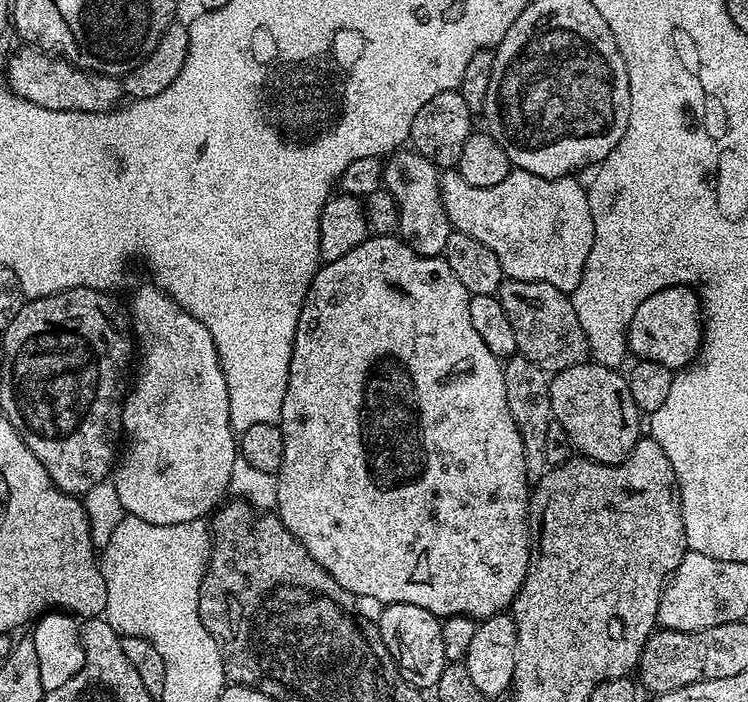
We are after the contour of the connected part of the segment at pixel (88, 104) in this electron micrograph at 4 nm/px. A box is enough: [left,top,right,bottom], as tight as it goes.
[6,46,126,112]

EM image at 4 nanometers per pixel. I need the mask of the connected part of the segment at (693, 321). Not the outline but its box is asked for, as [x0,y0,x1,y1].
[626,288,704,370]

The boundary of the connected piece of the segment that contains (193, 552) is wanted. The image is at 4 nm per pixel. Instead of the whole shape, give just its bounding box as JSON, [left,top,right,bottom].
[100,515,224,676]

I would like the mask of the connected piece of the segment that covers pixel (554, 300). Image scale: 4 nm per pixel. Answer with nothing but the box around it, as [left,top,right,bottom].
[498,278,589,374]

